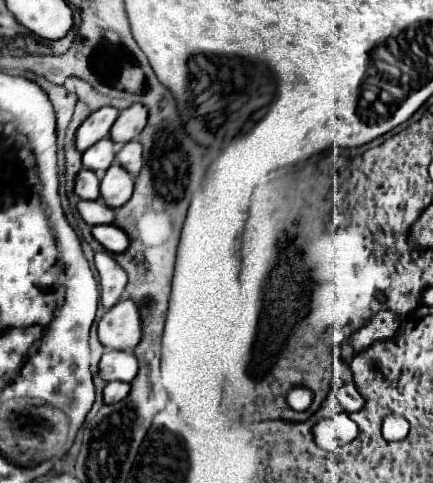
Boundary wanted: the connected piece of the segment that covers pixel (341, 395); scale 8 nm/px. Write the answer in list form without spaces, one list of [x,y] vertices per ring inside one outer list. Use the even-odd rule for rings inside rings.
[[[346,381],[346,385],[340,391],[336,391],[336,395],[338,395],[338,399],[340,399],[340,403],[342,403],[342,407],[344,407],[346,413],[364,409],[364,397],[360,395],[358,387],[354,383],[352,385],[350,383],[352,381]]]

